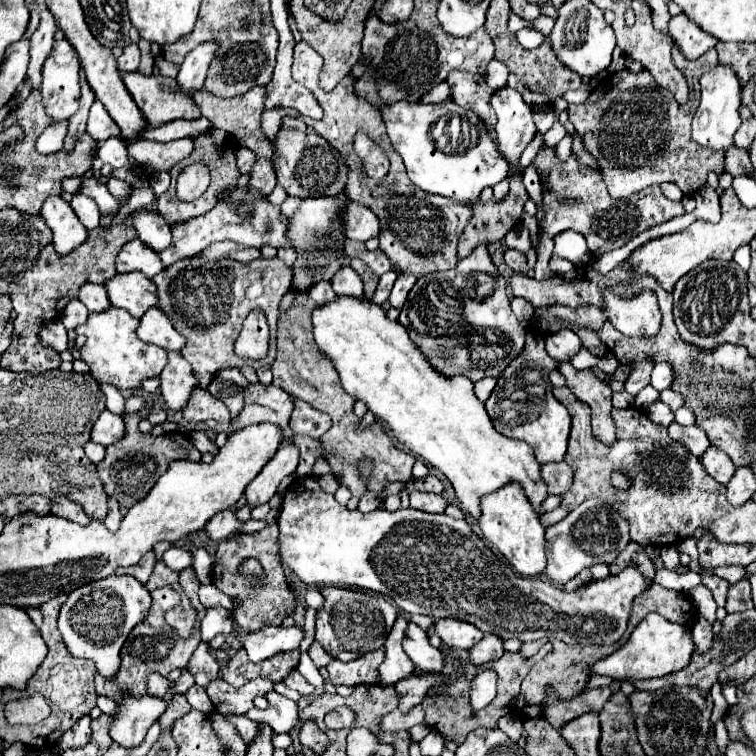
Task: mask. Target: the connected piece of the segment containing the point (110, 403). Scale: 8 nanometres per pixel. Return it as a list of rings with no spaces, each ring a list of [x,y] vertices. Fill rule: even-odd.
[[[99,383],[99,386],[104,394],[107,393],[105,394],[106,408],[114,414],[122,416],[125,413],[125,400],[119,390],[115,386],[111,386],[111,384]],[[108,385],[110,386],[110,392]]]

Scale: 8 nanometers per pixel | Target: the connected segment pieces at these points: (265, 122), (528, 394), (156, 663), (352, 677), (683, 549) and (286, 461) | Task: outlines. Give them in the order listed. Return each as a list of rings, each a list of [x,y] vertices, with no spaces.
[[[273,108],[273,110],[263,110],[261,116],[261,128],[265,132],[267,138],[275,138],[275,134],[279,132],[279,122],[283,116],[293,116],[293,118],[301,118],[301,114],[297,110],[291,108]]]
[[[527,332],[523,352],[499,374],[497,386],[493,388],[491,396],[485,402],[485,410],[487,410],[497,432],[501,432],[503,436],[527,442],[533,448],[533,454],[539,460],[539,464],[549,464],[549,462],[561,462],[565,452],[567,452],[567,442],[569,442],[569,434],[571,434],[571,414],[551,394],[553,386],[549,380],[549,372],[557,368],[557,362],[547,354],[543,342],[545,342],[545,336],[535,334],[535,332]]]
[[[191,567],[185,568],[180,572],[179,583],[197,612],[197,619],[193,627],[191,638],[187,638],[187,640],[179,638],[177,632],[171,630],[169,624],[165,622],[165,612],[167,612],[169,608],[177,606],[177,604],[181,602],[181,596],[179,596],[175,590],[171,590],[171,588],[153,590],[153,592],[151,592],[151,596],[153,596],[153,606],[151,606],[149,614],[145,616],[143,622],[139,622],[139,624],[131,630],[127,642],[125,642],[123,648],[121,648],[121,668],[119,668],[119,672],[117,672],[115,682],[117,682],[117,686],[123,686],[123,692],[127,692],[127,694],[131,694],[131,696],[143,696],[143,694],[147,692],[147,682],[145,682],[145,678],[147,678],[149,670],[159,670],[161,674],[167,676],[167,674],[169,674],[171,670],[175,670],[175,668],[185,668],[187,662],[191,660],[191,654],[195,652],[195,648],[197,648],[199,642],[201,642],[200,623],[205,616],[206,609],[199,601],[198,590],[200,584]]]
[[[385,646],[379,650],[367,652],[353,662],[337,662],[331,660],[327,666],[329,680],[333,684],[363,684],[363,682],[379,682],[379,664],[385,658]]]
[[[690,537],[688,539],[685,539],[678,543],[676,545],[676,549],[679,553],[685,553],[688,554],[691,559],[693,559],[693,563],[690,563],[690,570],[695,571],[697,573],[702,573],[701,572],[701,566],[699,566],[698,562],[698,550],[697,550],[697,539]]]
[[[295,444],[281,446],[275,456],[263,466],[263,470],[257,474],[257,478],[245,488],[247,504],[259,506],[263,502],[269,502],[269,498],[277,492],[279,482],[297,470],[299,464],[299,448]]]

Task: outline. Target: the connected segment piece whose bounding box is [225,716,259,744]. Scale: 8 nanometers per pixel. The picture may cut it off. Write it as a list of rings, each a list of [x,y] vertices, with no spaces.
[[[225,716],[225,720],[229,722],[229,724],[233,724],[243,736],[245,736],[245,740],[247,740],[247,744],[251,744],[253,742],[253,736],[255,736],[255,732],[257,732],[257,722],[251,722],[251,720],[247,720],[245,716]]]

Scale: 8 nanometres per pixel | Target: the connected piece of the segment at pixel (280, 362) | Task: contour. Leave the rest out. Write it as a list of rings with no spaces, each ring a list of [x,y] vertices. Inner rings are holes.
[[[287,292],[281,300],[279,306],[279,324],[277,324],[277,358],[271,366],[273,372],[273,384],[287,390],[289,394],[305,400],[319,412],[327,412],[333,420],[333,426],[321,436],[323,442],[323,456],[331,464],[333,472],[337,472],[337,478],[341,484],[349,486],[353,496],[351,496],[351,510],[357,508],[359,498],[371,490],[371,492],[381,492],[383,486],[389,480],[401,480],[407,482],[411,478],[411,468],[415,464],[415,456],[403,452],[401,448],[393,446],[391,438],[385,434],[379,422],[369,424],[361,434],[355,432],[359,418],[353,416],[353,404],[355,398],[349,396],[339,382],[339,376],[331,362],[317,350],[313,342],[313,332],[311,332],[311,312],[317,308],[317,302],[313,302],[305,292]],[[361,460],[371,460],[373,470],[369,478],[365,480],[359,474],[359,462]]]

